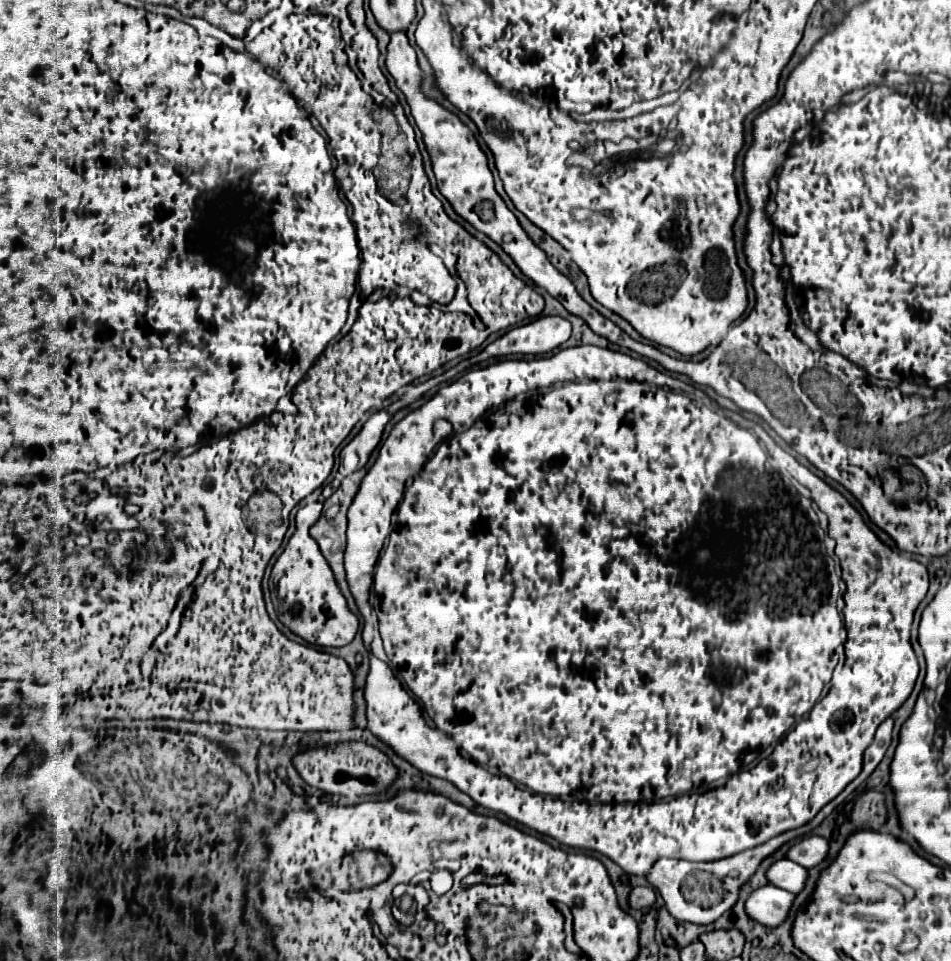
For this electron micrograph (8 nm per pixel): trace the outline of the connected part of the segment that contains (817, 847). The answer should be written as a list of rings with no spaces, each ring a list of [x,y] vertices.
[[[813,835],[813,837],[807,837],[807,839],[799,841],[797,845],[793,845],[791,851],[787,853],[787,857],[791,857],[791,861],[803,865],[805,869],[813,869],[825,861],[827,853],[829,853],[829,841]]]

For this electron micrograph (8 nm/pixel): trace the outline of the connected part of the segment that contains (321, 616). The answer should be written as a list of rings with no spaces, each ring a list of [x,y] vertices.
[[[320,499],[297,511],[297,531],[289,539],[285,551],[275,561],[269,587],[273,605],[283,625],[287,625],[293,633],[303,637],[311,645],[343,647],[353,641],[359,629],[359,619],[347,607],[347,601],[333,577],[331,567],[323,559],[319,545],[309,535],[309,527],[319,519],[323,503]]]

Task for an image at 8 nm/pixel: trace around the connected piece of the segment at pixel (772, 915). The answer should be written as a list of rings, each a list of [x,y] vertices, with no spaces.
[[[765,885],[749,895],[745,911],[751,915],[751,919],[759,921],[765,927],[779,927],[789,917],[793,901],[795,895],[773,885]]]

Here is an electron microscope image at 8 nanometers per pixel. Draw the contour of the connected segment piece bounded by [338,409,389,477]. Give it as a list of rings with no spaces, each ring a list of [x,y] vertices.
[[[387,409],[377,411],[369,417],[369,421],[363,425],[363,429],[341,451],[341,463],[338,469],[340,475],[346,477],[366,465],[372,451],[381,441],[381,433],[383,433],[387,421],[389,421]]]

